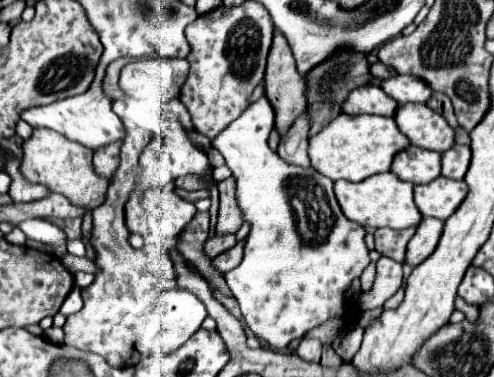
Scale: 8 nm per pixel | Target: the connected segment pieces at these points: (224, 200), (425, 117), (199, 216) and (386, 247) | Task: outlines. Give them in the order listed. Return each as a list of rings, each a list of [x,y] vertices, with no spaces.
[[[228,177],[218,183],[220,189],[220,213],[218,213],[218,225],[216,233],[226,235],[226,233],[236,233],[242,225],[242,211],[236,203],[236,179]]]
[[[400,105],[394,121],[416,147],[440,153],[454,147],[454,129],[428,105]]]
[[[196,213],[194,221],[190,223],[190,229],[186,229],[182,239],[178,239],[176,249],[202,273],[202,277],[210,285],[214,285],[222,295],[230,297],[230,289],[224,281],[224,275],[218,273],[218,269],[214,269],[212,259],[204,253],[206,239],[208,239],[208,213]]]
[[[376,229],[376,251],[380,255],[392,257],[396,261],[404,261],[404,251],[408,239],[414,235],[416,229],[404,229],[404,231],[394,231],[394,229]]]

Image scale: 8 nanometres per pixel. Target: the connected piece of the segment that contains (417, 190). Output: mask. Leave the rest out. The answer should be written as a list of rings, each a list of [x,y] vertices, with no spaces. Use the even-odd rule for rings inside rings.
[[[436,177],[426,185],[414,187],[414,199],[424,217],[436,217],[446,221],[466,199],[468,185],[464,181],[450,181],[446,177]]]

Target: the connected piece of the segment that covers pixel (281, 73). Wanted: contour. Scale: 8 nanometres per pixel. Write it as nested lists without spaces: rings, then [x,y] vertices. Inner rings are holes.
[[[274,31],[274,41],[272,41],[272,49],[270,49],[270,57],[268,57],[268,67],[266,67],[266,97],[270,99],[270,105],[274,109],[274,127],[280,135],[284,135],[294,121],[298,119],[298,115],[302,115],[302,111],[306,109],[306,99],[304,99],[304,77],[298,73],[296,69],[296,61],[290,53],[288,41],[280,37],[280,33]]]

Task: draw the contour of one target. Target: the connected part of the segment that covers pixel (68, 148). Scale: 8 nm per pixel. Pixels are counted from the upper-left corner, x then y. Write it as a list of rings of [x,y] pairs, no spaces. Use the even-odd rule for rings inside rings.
[[[34,129],[32,137],[24,141],[22,149],[24,149],[22,173],[26,173],[30,181],[40,181],[50,191],[62,193],[64,197],[82,205],[84,209],[96,209],[106,201],[106,191],[110,187],[110,181],[96,173],[92,163],[94,151],[90,151],[88,147],[78,145],[76,141],[70,141],[56,131]]]

